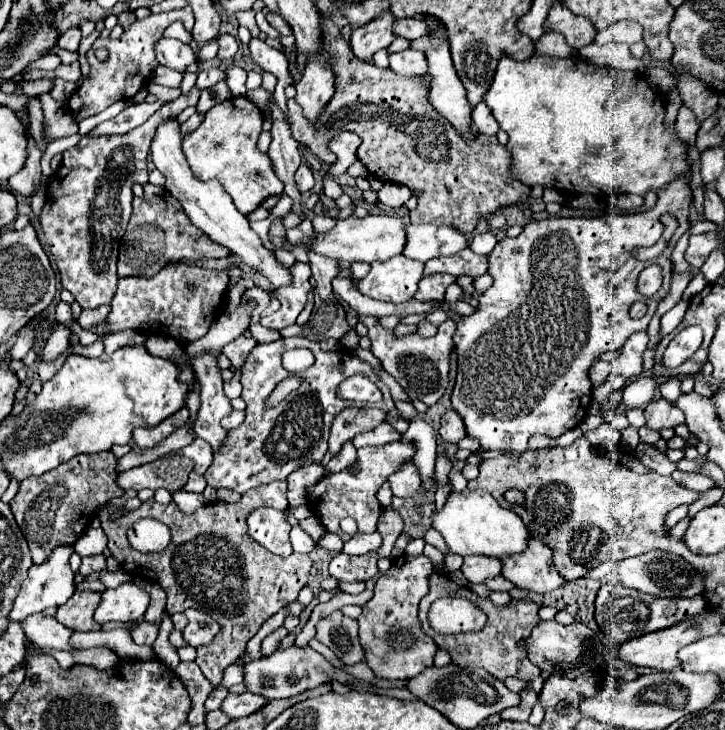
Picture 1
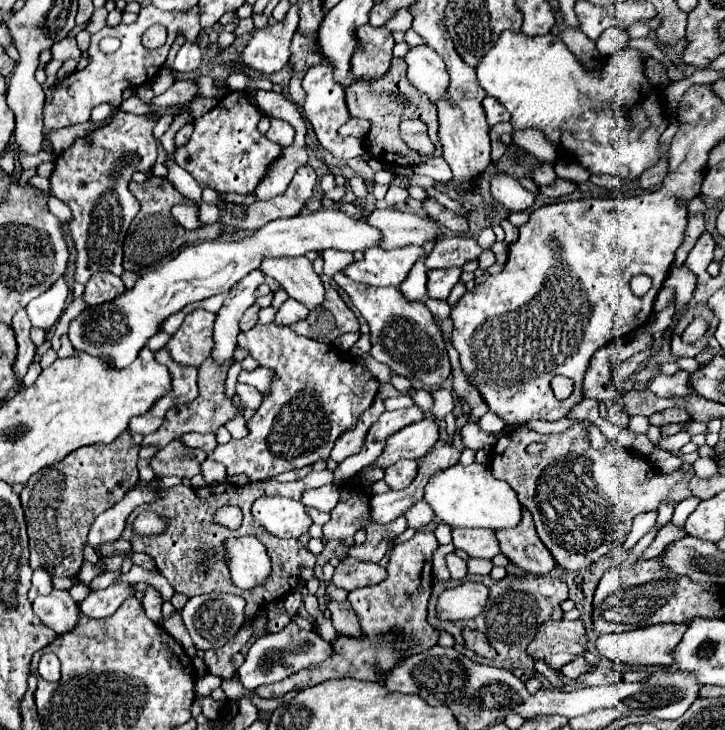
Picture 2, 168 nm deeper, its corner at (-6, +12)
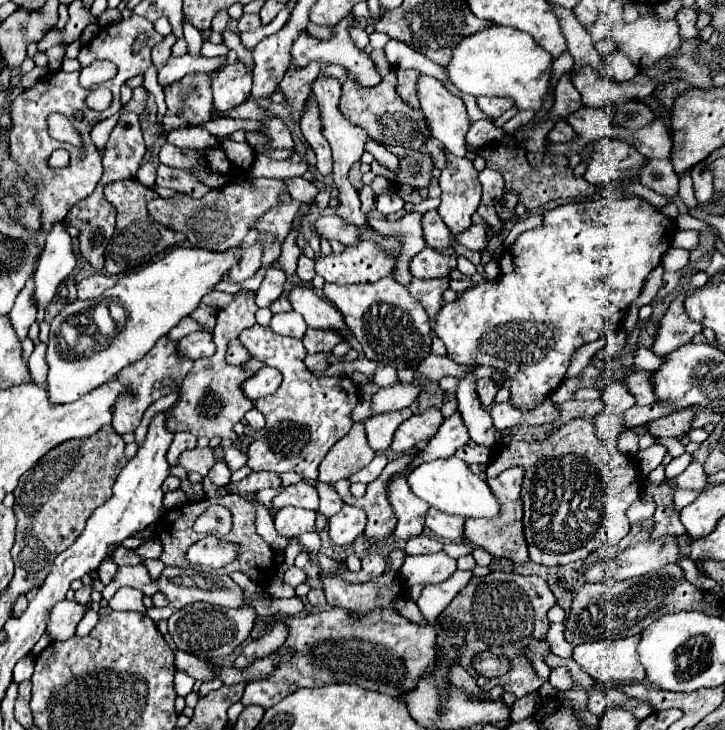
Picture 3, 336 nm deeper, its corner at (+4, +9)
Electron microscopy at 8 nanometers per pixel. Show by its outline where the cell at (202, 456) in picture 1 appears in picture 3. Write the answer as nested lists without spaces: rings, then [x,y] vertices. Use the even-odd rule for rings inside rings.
[[[176,433],[174,435],[174,441],[172,441],[172,445],[170,445],[170,449],[168,449],[168,463],[174,467],[174,465],[178,465],[178,459],[180,459],[180,455],[182,455],[182,451],[188,451],[188,449],[194,449],[196,447],[196,437],[194,435],[190,435],[190,433]]]

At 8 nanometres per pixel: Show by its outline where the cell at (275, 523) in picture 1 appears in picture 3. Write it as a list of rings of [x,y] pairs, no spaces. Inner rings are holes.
[[[284,507],[278,511],[274,519],[274,527],[282,537],[298,537],[306,531],[314,531],[314,511],[300,509],[300,507]]]

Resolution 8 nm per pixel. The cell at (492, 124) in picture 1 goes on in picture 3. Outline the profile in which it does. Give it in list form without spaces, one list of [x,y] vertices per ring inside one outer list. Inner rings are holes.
[[[478,97],[478,107],[492,119],[498,119],[502,113],[506,113],[514,103],[510,99],[496,99],[496,97]]]

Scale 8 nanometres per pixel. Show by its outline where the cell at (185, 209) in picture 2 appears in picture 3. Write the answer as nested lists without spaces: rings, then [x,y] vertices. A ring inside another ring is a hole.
[[[244,177],[240,181],[226,183],[224,187],[214,189],[200,199],[194,199],[190,195],[174,195],[170,199],[156,197],[148,203],[148,213],[164,227],[184,233],[192,247],[202,247],[208,251],[228,251],[242,241],[246,231],[256,225],[262,213],[266,213],[280,201],[280,193],[284,191],[286,185],[282,179]]]

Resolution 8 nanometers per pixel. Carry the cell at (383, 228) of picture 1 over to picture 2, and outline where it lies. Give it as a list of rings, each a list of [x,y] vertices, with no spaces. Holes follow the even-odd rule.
[[[318,210],[310,214],[298,214],[292,218],[272,220],[262,226],[254,236],[240,242],[200,242],[190,244],[178,252],[176,258],[161,263],[158,270],[147,271],[132,290],[126,290],[120,298],[96,310],[82,312],[72,324],[68,338],[76,350],[84,350],[92,356],[110,356],[116,368],[132,364],[146,346],[146,340],[158,332],[158,326],[170,314],[182,310],[192,302],[200,302],[214,294],[232,288],[250,270],[256,270],[264,256],[302,256],[312,250],[366,250],[378,246],[380,230],[372,228],[364,216],[352,218],[340,210]]]

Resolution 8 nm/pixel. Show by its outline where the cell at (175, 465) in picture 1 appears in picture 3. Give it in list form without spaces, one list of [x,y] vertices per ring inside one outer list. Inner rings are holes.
[[[204,447],[204,449],[192,449],[192,451],[184,451],[182,457],[180,457],[180,465],[186,469],[186,471],[196,471],[200,473],[202,477],[208,475],[208,471],[216,465],[218,459],[214,459],[214,451],[210,447]]]

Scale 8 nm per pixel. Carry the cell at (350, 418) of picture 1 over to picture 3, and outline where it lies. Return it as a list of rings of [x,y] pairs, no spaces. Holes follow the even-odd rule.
[[[354,423],[350,433],[342,437],[320,463],[320,481],[334,485],[340,479],[350,479],[350,475],[358,473],[364,465],[374,459],[374,451],[366,441],[364,423]]]

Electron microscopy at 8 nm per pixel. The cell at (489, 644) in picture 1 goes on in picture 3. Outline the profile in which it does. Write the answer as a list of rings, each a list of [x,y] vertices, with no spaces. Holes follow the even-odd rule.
[[[492,571],[486,577],[472,577],[470,583],[452,599],[452,603],[446,607],[444,617],[454,617],[468,627],[466,635],[466,647],[462,649],[462,667],[476,679],[478,687],[482,691],[490,691],[494,685],[500,685],[504,691],[512,693],[514,697],[524,697],[528,693],[536,693],[546,679],[538,679],[534,667],[530,667],[530,661],[522,651],[534,641],[544,639],[548,631],[548,609],[556,605],[556,597],[552,595],[546,581],[538,575],[518,575],[518,573],[502,573]],[[490,651],[498,657],[506,657],[510,661],[510,671],[506,671],[502,677],[486,679],[478,675],[472,667],[472,659],[482,653]]]

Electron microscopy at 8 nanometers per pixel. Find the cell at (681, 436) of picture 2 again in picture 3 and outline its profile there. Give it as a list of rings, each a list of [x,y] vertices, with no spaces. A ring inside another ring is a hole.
[[[654,443],[650,449],[640,451],[640,453],[638,453],[638,459],[636,459],[638,473],[640,473],[642,477],[646,477],[652,469],[656,469],[656,467],[662,463],[662,459],[664,459],[666,453],[668,453],[668,449],[666,449],[664,445],[660,445],[660,443]]]

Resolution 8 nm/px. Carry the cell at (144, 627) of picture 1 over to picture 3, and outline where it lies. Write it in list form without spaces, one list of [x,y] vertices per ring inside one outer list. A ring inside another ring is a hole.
[[[120,587],[108,605],[116,611],[140,611],[140,613],[144,613],[146,607],[142,603],[142,597],[144,597],[144,593],[134,589],[134,587]]]

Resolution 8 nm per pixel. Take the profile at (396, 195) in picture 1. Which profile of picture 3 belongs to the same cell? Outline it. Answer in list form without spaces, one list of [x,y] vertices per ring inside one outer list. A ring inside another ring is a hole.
[[[384,193],[384,195],[378,195],[376,197],[376,211],[380,215],[384,215],[384,217],[394,215],[394,213],[398,213],[402,209],[404,209],[404,199],[398,197],[396,193],[392,193],[392,195],[386,195]]]

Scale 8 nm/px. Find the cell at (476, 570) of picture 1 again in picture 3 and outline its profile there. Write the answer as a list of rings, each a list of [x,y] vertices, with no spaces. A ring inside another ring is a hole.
[[[430,507],[426,513],[426,527],[432,529],[442,539],[456,541],[462,537],[464,519],[460,515],[446,515],[446,513]]]

